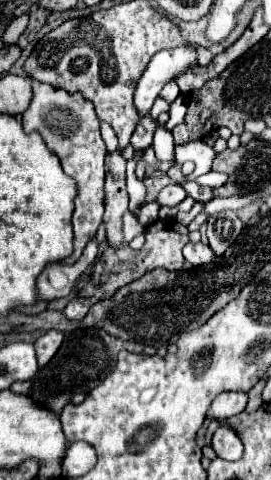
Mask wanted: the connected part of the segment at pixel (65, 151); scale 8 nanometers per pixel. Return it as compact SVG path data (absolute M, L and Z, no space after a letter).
M33 80L33 100L31 106L23 112L23 128L25 132L37 130L49 150L57 154L61 160L63 172L77 182L77 198L75 198L75 212L73 212L73 232L75 232L75 254L67 258L67 262L75 262L87 240L97 232L103 220L103 180L105 180L105 156L107 148L99 134L99 118L93 110L93 104L83 100L81 94L69 94L61 88L43 84Z

